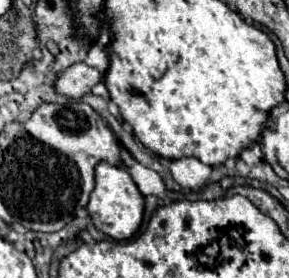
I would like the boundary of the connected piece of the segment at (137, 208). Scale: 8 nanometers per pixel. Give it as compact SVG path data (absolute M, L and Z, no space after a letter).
M98 163L96 165L96 187L90 195L90 203L86 209L88 209L96 229L100 229L102 233L110 235L116 241L126 241L126 239L134 237L134 233L142 225L144 195L140 195L136 183L132 181L132 177L128 175L126 169L114 167L108 163Z

